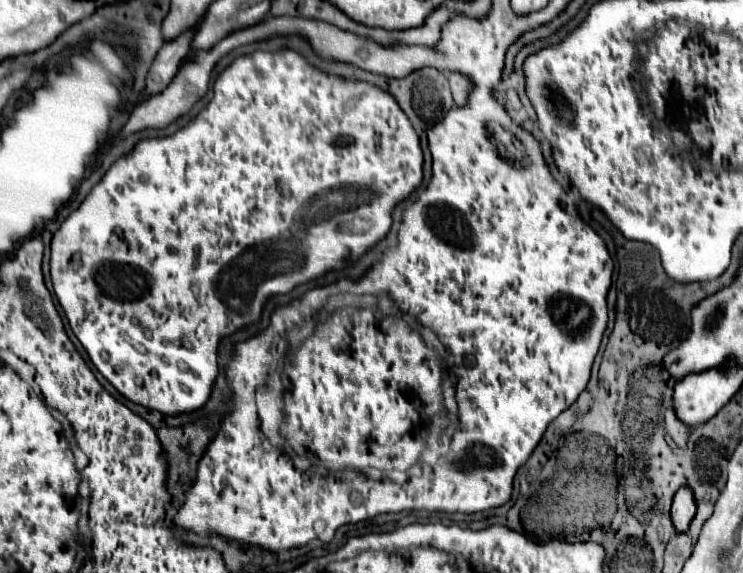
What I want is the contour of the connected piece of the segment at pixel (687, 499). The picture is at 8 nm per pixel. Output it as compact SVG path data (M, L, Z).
M682 486L676 494L674 494L674 502L672 502L672 520L674 520L674 528L678 532L686 532L690 520L696 514L696 500L694 500L694 492L688 486Z

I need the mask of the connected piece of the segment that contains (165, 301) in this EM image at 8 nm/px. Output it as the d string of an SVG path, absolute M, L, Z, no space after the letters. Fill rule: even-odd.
M282 50L276 54L254 52L244 58L236 58L214 82L214 98L210 104L188 124L188 128L176 132L170 138L148 138L136 144L130 156L112 164L106 176L92 188L86 200L76 212L72 212L52 238L52 284L58 302L82 342L90 360L102 372L102 376L128 400L142 404L162 414L190 412L206 404L212 384L216 380L216 348L224 336L230 336L238 328L258 322L266 300L274 294L286 294L294 286L322 276L328 270L342 268L342 264L360 258L372 244L382 240L390 226L390 212L396 202L404 200L422 182L422 150L420 138L412 128L408 116L398 108L396 100L366 82L348 82L326 76L292 52ZM164 336L176 336L172 342L164 342ZM102 354L108 354L108 360Z

